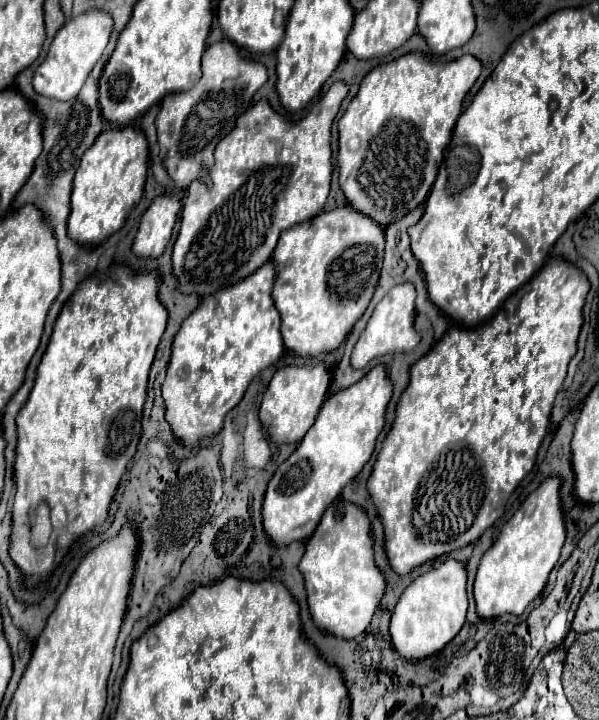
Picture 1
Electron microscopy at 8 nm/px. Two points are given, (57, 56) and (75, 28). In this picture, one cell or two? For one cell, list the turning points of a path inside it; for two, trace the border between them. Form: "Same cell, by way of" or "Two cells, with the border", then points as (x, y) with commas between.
Same cell, by way of (65, 51)

